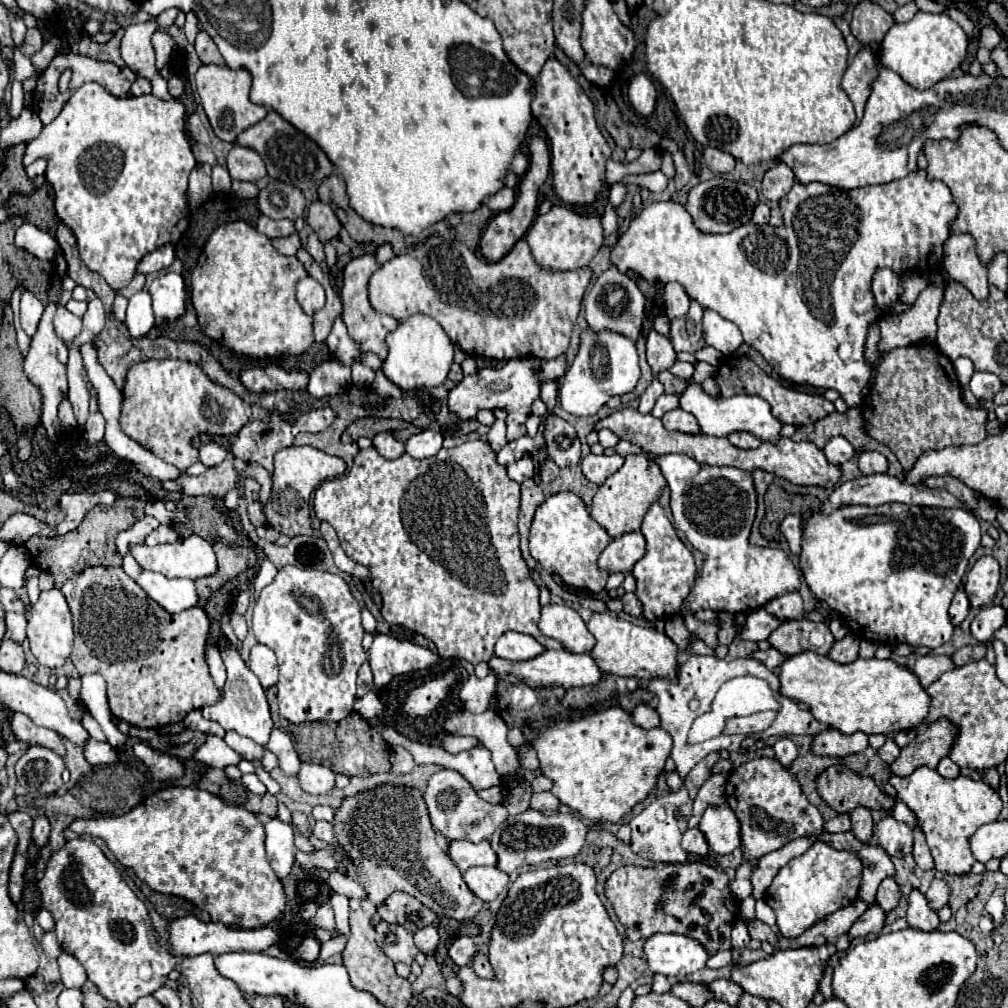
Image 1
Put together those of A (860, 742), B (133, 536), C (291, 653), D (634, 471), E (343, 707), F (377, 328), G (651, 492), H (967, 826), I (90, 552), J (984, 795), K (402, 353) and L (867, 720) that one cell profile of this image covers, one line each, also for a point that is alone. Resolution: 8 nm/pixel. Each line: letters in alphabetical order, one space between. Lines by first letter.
A
B
C E
D G
F
H J
I
K
L

